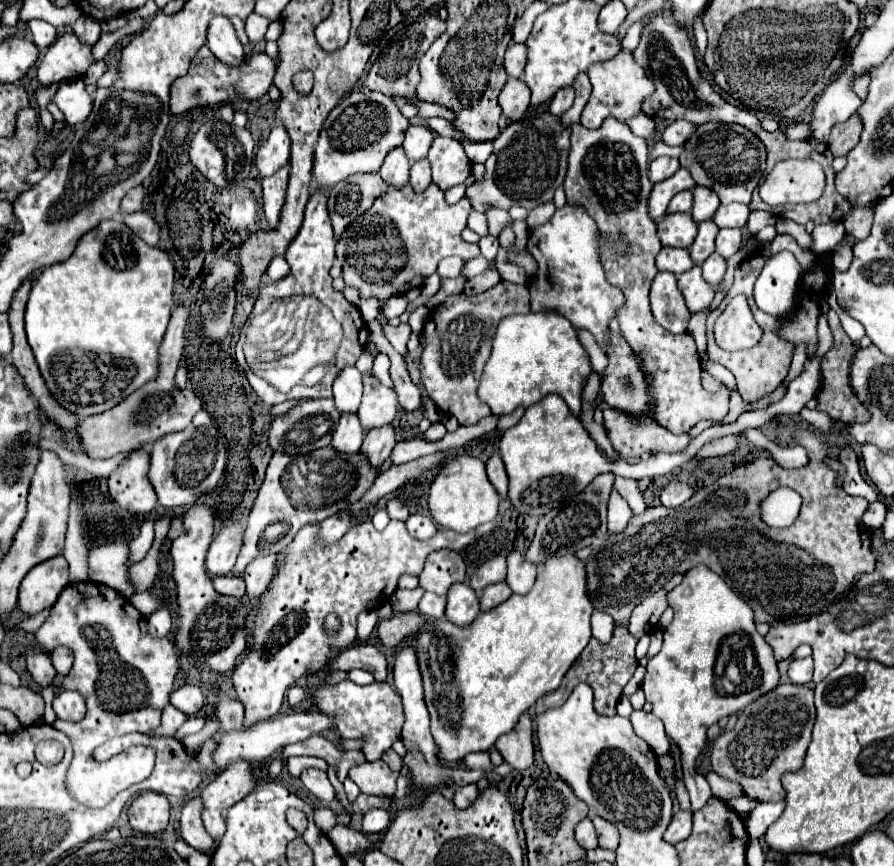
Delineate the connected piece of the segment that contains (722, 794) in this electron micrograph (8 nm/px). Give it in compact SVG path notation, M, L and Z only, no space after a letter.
M715 771L707 773L707 781L711 783L713 795L715 795L717 799L729 801L731 797L739 797L739 795L743 795L743 789L741 789L737 783L733 783L733 781L729 781L729 779L723 779L721 775L715 775Z

